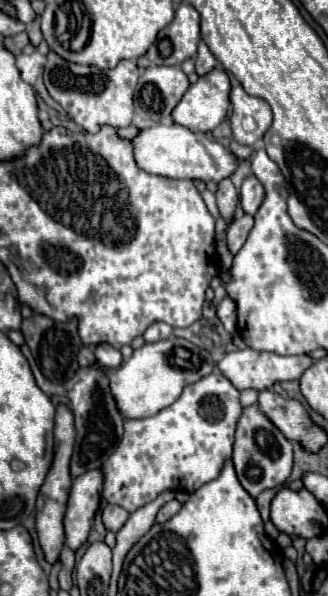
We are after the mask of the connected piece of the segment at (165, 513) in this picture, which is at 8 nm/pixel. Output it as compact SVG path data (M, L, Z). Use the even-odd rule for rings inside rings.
M173 499L173 501L169 501L169 503L165 503L161 509L159 509L159 513L157 513L157 523L165 523L167 519L171 519L177 511L181 509L181 503L177 501L177 499Z

